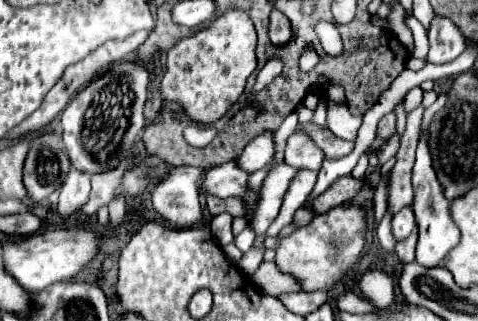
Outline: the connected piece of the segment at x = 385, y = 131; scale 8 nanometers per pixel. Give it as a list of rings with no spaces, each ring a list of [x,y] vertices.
[[[389,112],[387,116],[383,116],[379,120],[379,128],[377,128],[377,136],[379,138],[389,138],[395,134],[395,112]]]

